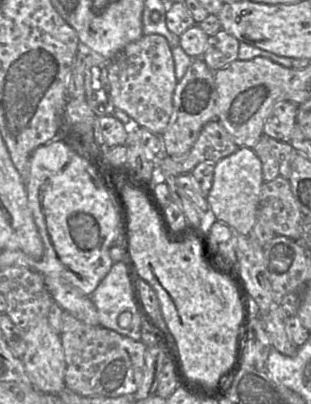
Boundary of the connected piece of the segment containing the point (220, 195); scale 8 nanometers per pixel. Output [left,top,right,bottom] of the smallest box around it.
[206,147,264,234]

